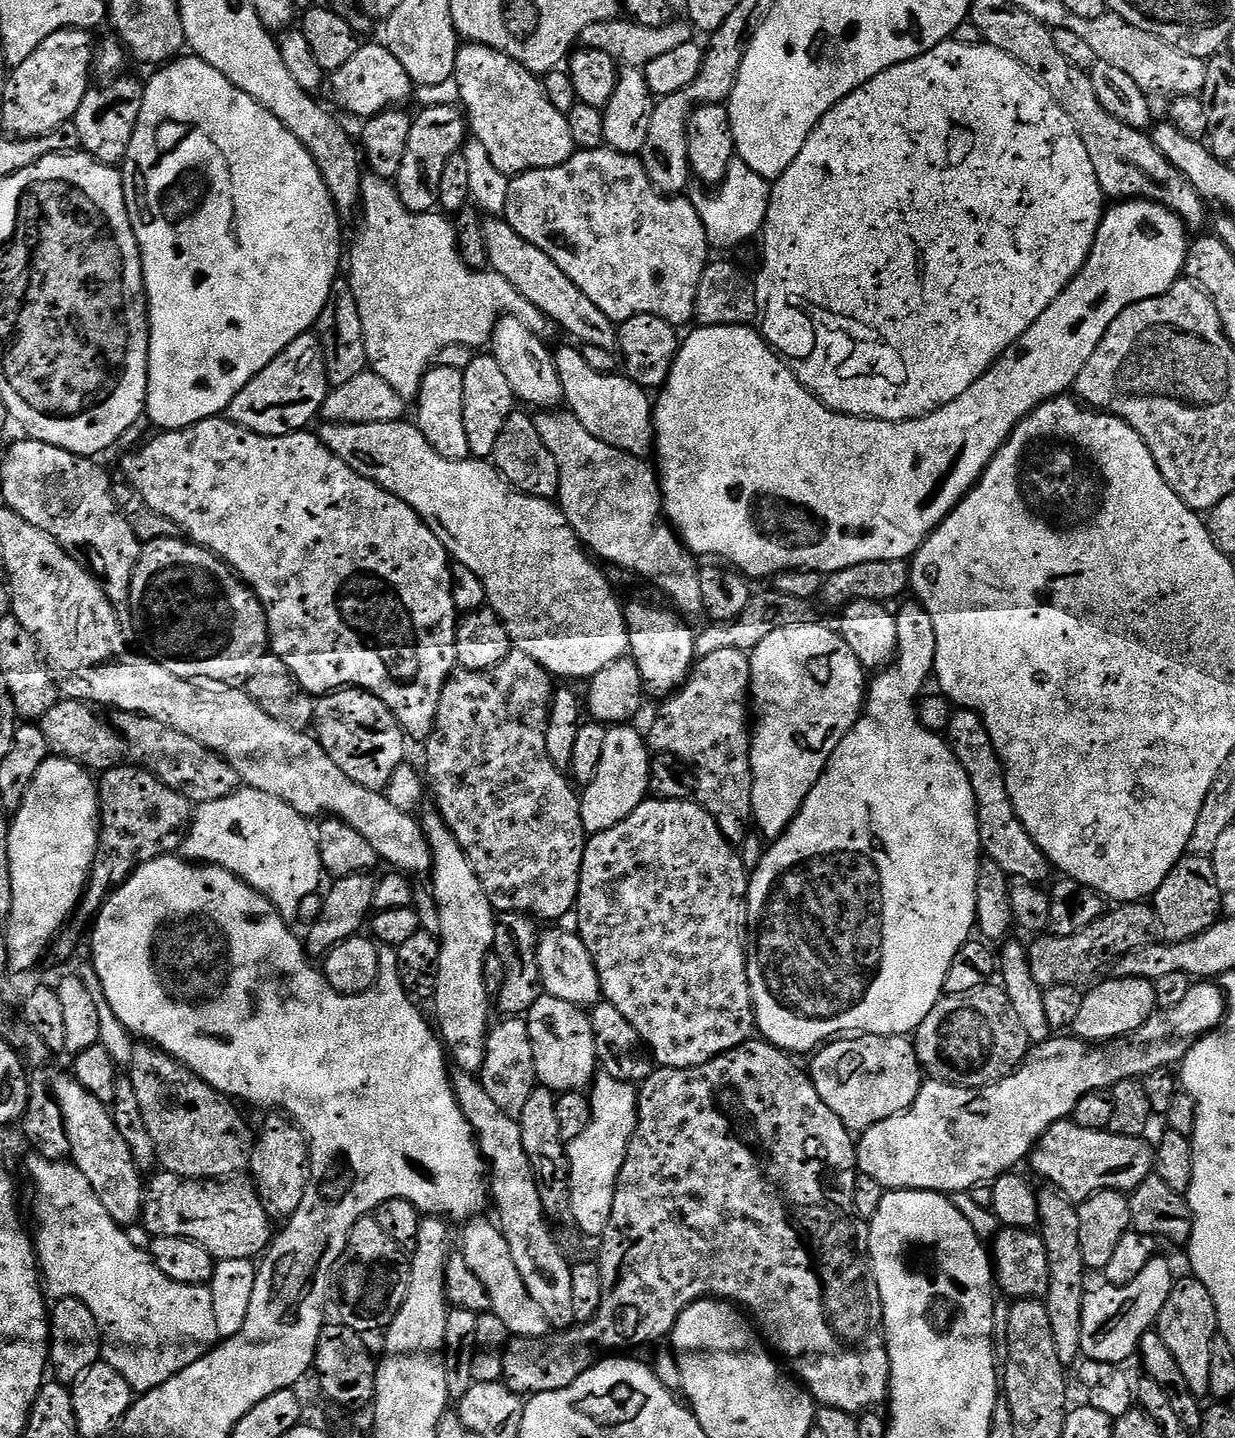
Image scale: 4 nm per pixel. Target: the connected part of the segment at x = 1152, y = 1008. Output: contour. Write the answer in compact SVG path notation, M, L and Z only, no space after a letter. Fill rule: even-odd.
M1125 976L1111 979L1101 979L1084 992L1082 1010L1078 1010L1078 1018L1074 1018L1071 1026L1071 1031L1079 1039L1089 1042L1119 1040L1122 1036L1137 1032L1151 1018L1152 1013L1157 1011L1156 986L1153 981Z

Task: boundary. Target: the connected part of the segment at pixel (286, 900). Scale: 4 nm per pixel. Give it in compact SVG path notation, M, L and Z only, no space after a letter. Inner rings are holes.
M241 786L226 798L218 798L218 802L206 802L195 809L192 818L192 829L184 840L183 859L201 864L214 864L234 874L242 882L246 882L256 892L260 892L271 902L283 920L296 920L298 906L302 898L321 891L320 876L325 875L320 861L320 851L316 845L317 833L309 821L294 806L282 802L282 798L274 798L274 794L266 794L257 788Z

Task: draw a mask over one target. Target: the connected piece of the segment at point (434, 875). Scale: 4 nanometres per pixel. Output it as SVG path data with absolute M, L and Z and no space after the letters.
M435 806L426 808L419 813L418 819L428 839L428 849L432 852L430 887L438 906L438 922L442 922L438 937L440 953L436 971L434 1024L455 1067L476 1074L484 1061L490 1027L490 997L482 978L482 966L493 951L497 913L490 898L486 898L486 890L482 890L482 882L478 882L478 874L474 874L474 866L470 866L462 846L458 846L458 838L454 838L450 826L446 826L442 814Z

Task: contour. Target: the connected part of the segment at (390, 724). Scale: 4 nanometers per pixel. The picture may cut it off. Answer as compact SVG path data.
M341 688L316 700L314 735L330 754L330 762L358 786L384 792L394 770L405 763L406 733L394 714L374 694L363 688Z

